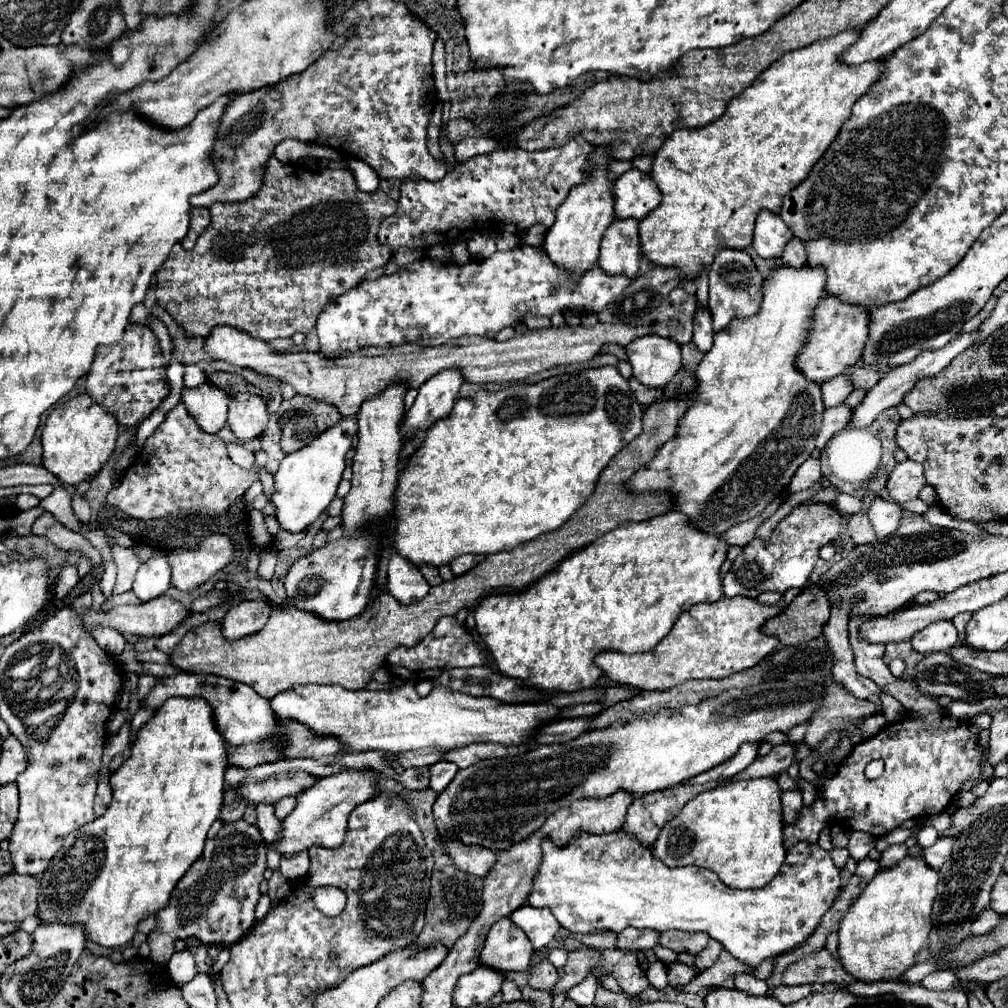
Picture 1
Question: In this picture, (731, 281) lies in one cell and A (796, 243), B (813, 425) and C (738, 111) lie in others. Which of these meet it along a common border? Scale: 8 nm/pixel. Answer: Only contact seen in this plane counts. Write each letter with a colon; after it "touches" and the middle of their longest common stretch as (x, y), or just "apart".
A: apart
B: touches (747, 315)
C: touches (723, 249)

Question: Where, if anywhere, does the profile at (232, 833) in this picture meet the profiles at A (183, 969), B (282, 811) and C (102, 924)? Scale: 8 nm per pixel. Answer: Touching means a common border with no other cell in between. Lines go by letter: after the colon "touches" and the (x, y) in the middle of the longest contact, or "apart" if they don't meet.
A: touches (170, 958)
B: apart
C: touches (182, 876)

